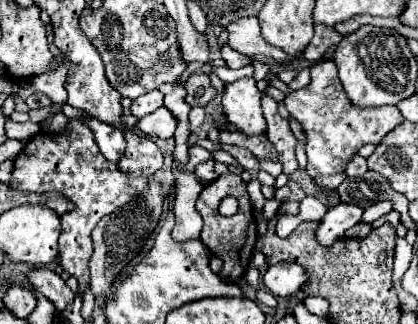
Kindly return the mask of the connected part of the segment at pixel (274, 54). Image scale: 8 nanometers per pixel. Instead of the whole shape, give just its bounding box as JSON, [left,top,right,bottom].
[228,16,302,64]

